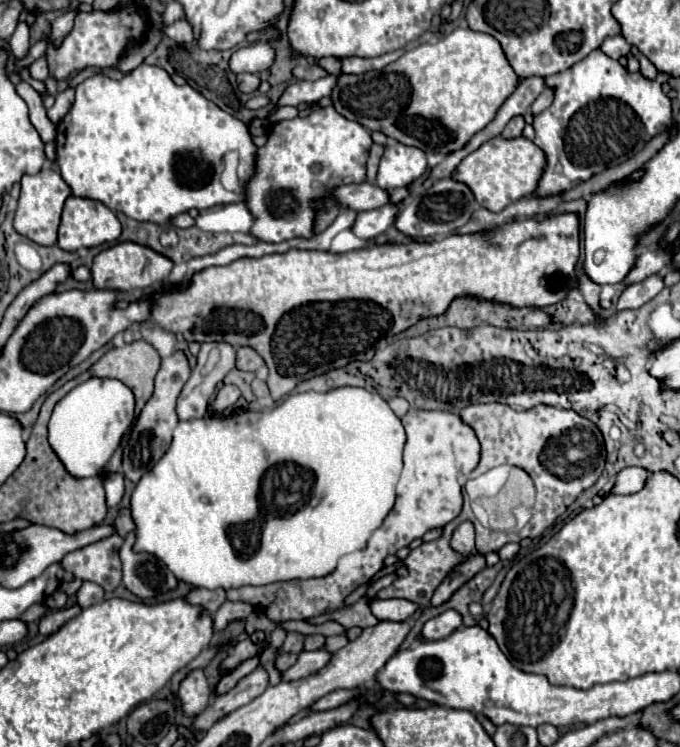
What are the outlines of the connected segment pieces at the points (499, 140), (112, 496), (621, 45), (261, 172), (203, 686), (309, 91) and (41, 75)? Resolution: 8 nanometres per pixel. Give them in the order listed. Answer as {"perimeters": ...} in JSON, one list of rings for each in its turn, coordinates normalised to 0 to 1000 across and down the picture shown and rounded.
{"perimeters":[[[[725,183],[675,218],[672,234],[666,240],[690,248],[704,274],[731,285],[760,266],[784,261],[790,256],[790,245],[801,229],[801,218],[801,205],[772,183]]],[[[163,633],[154,641],[154,657],[157,657],[157,676],[169,679],[175,676],[178,665],[181,665],[181,636],[175,633]]],[[[901,47],[901,50],[896,50],[896,52],[887,55],[884,68],[887,68],[890,74],[896,74],[899,79],[913,79],[913,76],[925,74],[928,60],[925,60],[913,47]]],[[[490,143],[463,146],[451,157],[434,157],[399,167],[390,197],[378,202],[375,234],[363,248],[363,277],[375,290],[369,315],[393,325],[460,317],[457,272],[463,266],[490,272],[487,256],[493,250],[534,245],[546,194],[543,175],[504,154],[496,154]]],[[[296,896],[284,898],[275,909],[269,909],[263,920],[263,938],[266,938],[266,952],[275,960],[293,957],[310,938],[313,928],[307,922],[304,906],[299,904]]],[[[478,100],[466,108],[437,108],[419,119],[419,124],[410,133],[410,143],[416,141],[443,141],[469,135],[472,130],[484,130],[484,122],[496,114],[496,100]]],[[[57,76],[46,90],[43,90],[43,98],[49,106],[57,106],[57,108],[66,108],[72,103],[72,95],[69,95],[69,82],[66,76]]]]}

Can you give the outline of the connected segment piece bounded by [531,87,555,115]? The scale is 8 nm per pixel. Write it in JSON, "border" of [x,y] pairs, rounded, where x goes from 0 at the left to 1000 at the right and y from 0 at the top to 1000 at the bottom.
{"border":[[[804,116],[790,133],[787,133],[787,138],[781,141],[781,146],[784,146],[784,151],[790,154],[790,151],[796,151],[796,149],[801,149],[810,138],[813,138],[813,116]]]}

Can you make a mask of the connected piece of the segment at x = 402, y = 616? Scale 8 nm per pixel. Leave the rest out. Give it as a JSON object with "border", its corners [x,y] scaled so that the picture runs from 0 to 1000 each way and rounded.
{"border":[[[549,802],[546,818],[557,831],[599,831],[616,815],[613,807],[599,802]]]}

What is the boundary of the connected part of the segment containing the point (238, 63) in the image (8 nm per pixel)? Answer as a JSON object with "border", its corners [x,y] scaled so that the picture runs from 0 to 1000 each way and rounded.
{"border":[[[372,58],[366,63],[354,63],[340,74],[340,95],[343,98],[384,98],[396,92],[404,82],[404,66],[396,58]]]}

